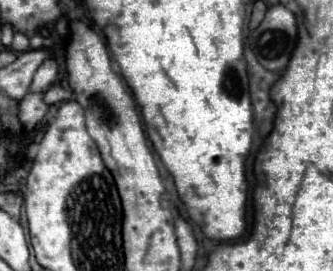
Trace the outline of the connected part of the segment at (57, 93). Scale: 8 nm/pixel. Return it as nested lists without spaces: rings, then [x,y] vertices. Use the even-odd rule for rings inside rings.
[[[52,85],[52,87],[46,91],[44,101],[46,101],[48,105],[52,105],[52,103],[58,103],[58,101],[66,101],[66,99],[70,99],[70,97],[72,97],[72,91],[70,91],[70,89],[64,89],[64,87],[60,87],[60,85]]]

